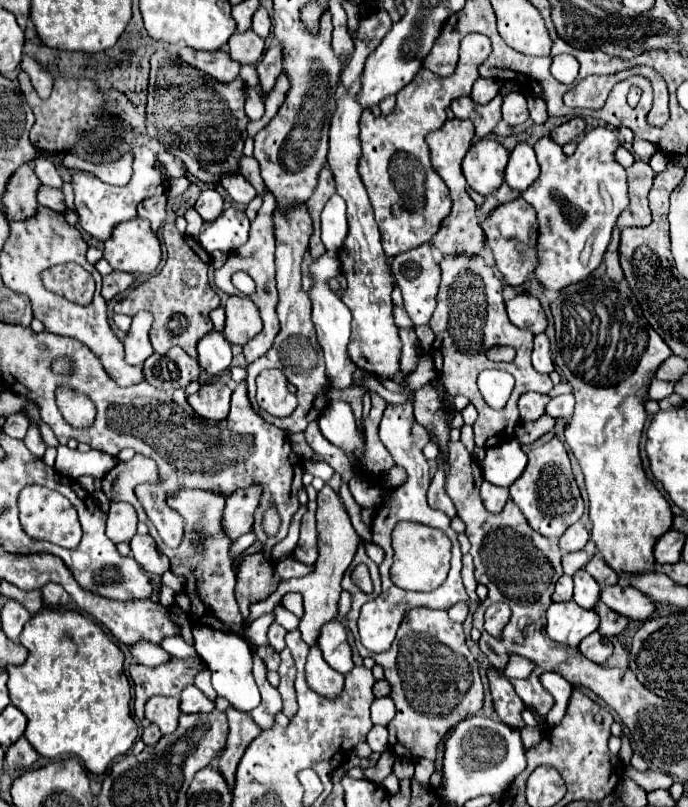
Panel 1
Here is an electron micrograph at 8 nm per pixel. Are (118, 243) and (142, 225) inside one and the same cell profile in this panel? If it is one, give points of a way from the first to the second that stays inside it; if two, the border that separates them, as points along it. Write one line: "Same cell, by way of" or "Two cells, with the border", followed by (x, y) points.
Same cell, by way of (141, 232)

